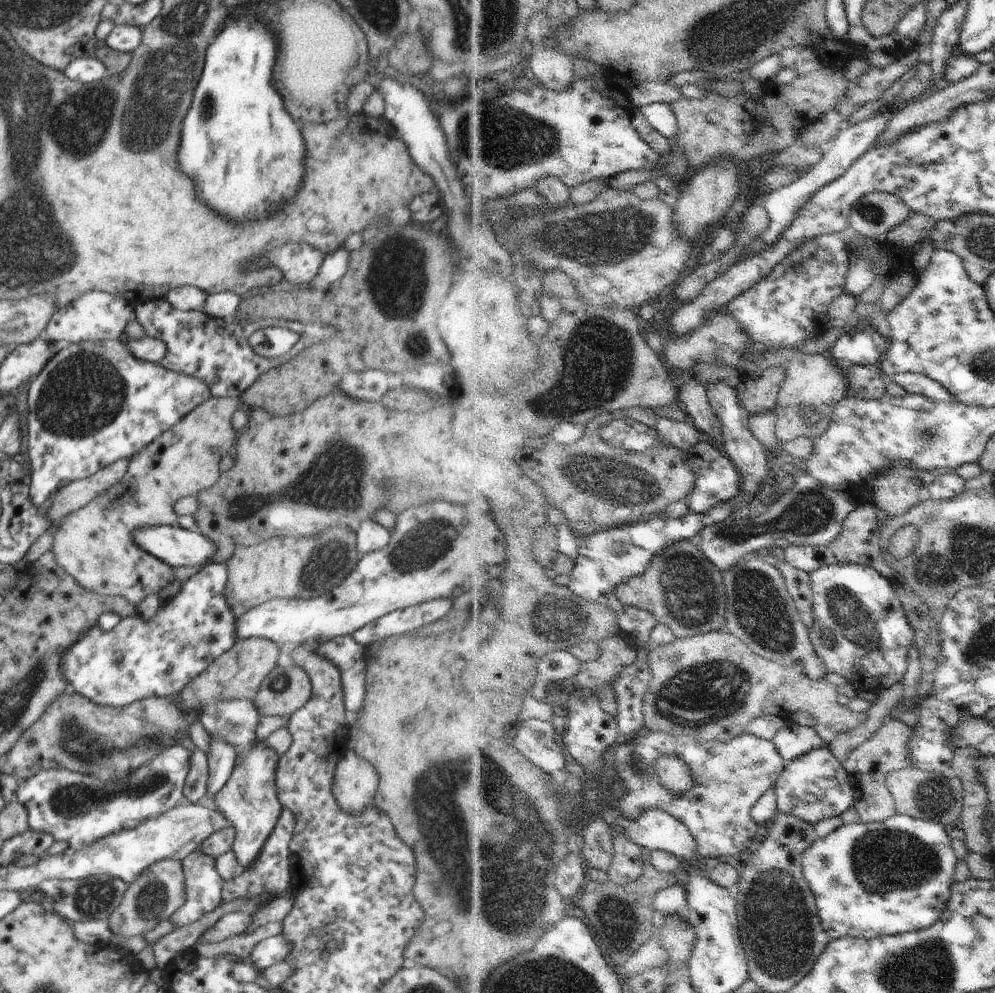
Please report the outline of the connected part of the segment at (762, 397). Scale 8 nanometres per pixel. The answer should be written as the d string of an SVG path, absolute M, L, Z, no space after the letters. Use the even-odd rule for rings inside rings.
M784 367L768 369L762 376L751 381L742 381L738 386L740 400L750 411L750 414L773 412L779 407L781 388L787 379L787 370Z

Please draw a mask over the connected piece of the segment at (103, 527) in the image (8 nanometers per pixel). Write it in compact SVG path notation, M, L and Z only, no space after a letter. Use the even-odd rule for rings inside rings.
M210 397L204 400L200 406L197 406L192 412L189 412L177 425L174 425L170 430L163 432L157 439L154 439L148 446L145 446L140 452L137 452L134 456L130 458L130 462L120 483L115 484L112 488L107 490L107 493L102 493L89 502L85 507L78 509L76 512L71 512L67 514L60 522L60 528L58 526L57 530L54 530L54 541L53 541L53 553L55 554L55 559L58 564L71 574L84 588L94 591L99 595L106 596L122 596L126 598L130 603L136 606L141 600L144 600L145 596L148 594L159 593L167 584L170 582L171 570L174 569L169 564L158 560L158 557L152 556L150 553L143 551L137 543L134 542L133 532L137 531L137 528L142 528L146 526L154 525L172 525L176 526L179 524L179 516L174 512L173 506L178 499L182 497L192 497L196 496L200 491L210 488L215 481L221 478L221 472L218 469L220 466L220 460L223 456L234 452L236 446L237 438L240 432L236 432L233 424L231 423L231 418L234 412L239 408L244 407L242 403L242 398L238 397Z

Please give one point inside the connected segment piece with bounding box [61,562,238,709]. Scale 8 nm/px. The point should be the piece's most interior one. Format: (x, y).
(158, 657)

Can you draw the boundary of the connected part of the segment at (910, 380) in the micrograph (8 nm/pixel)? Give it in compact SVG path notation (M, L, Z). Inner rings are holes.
M900 373L890 380L901 385L908 393L930 397L932 400L945 403L956 401L955 396L952 396L939 382L923 374Z

